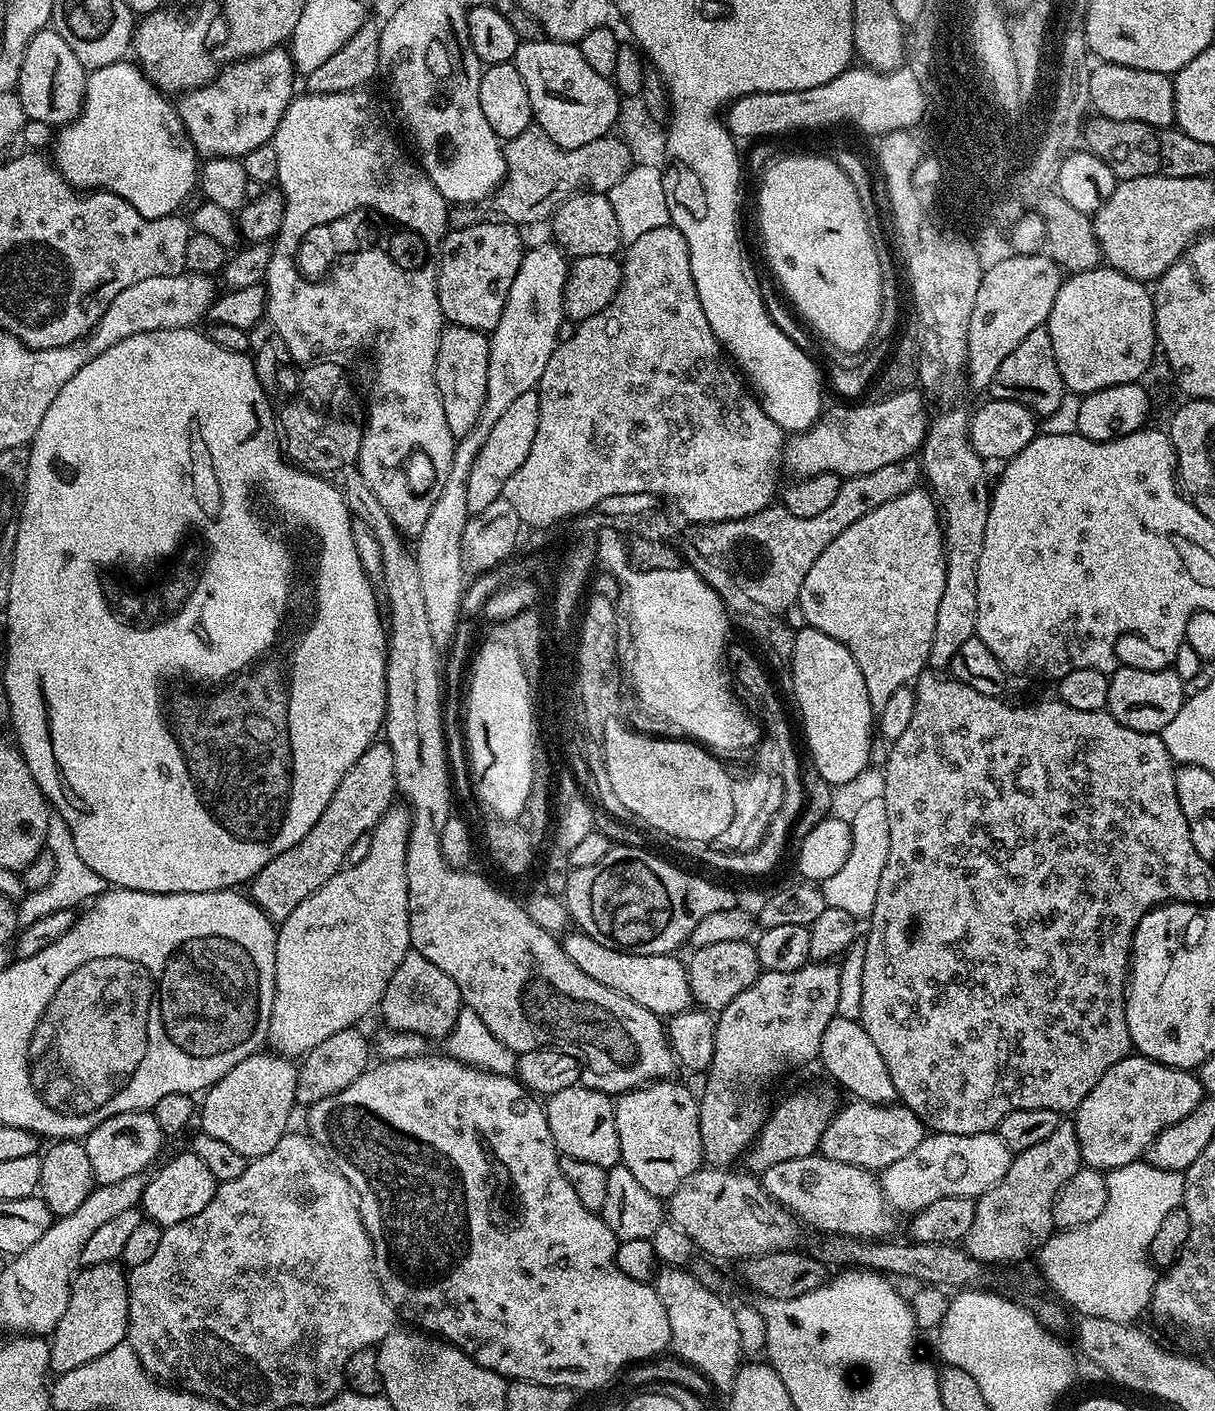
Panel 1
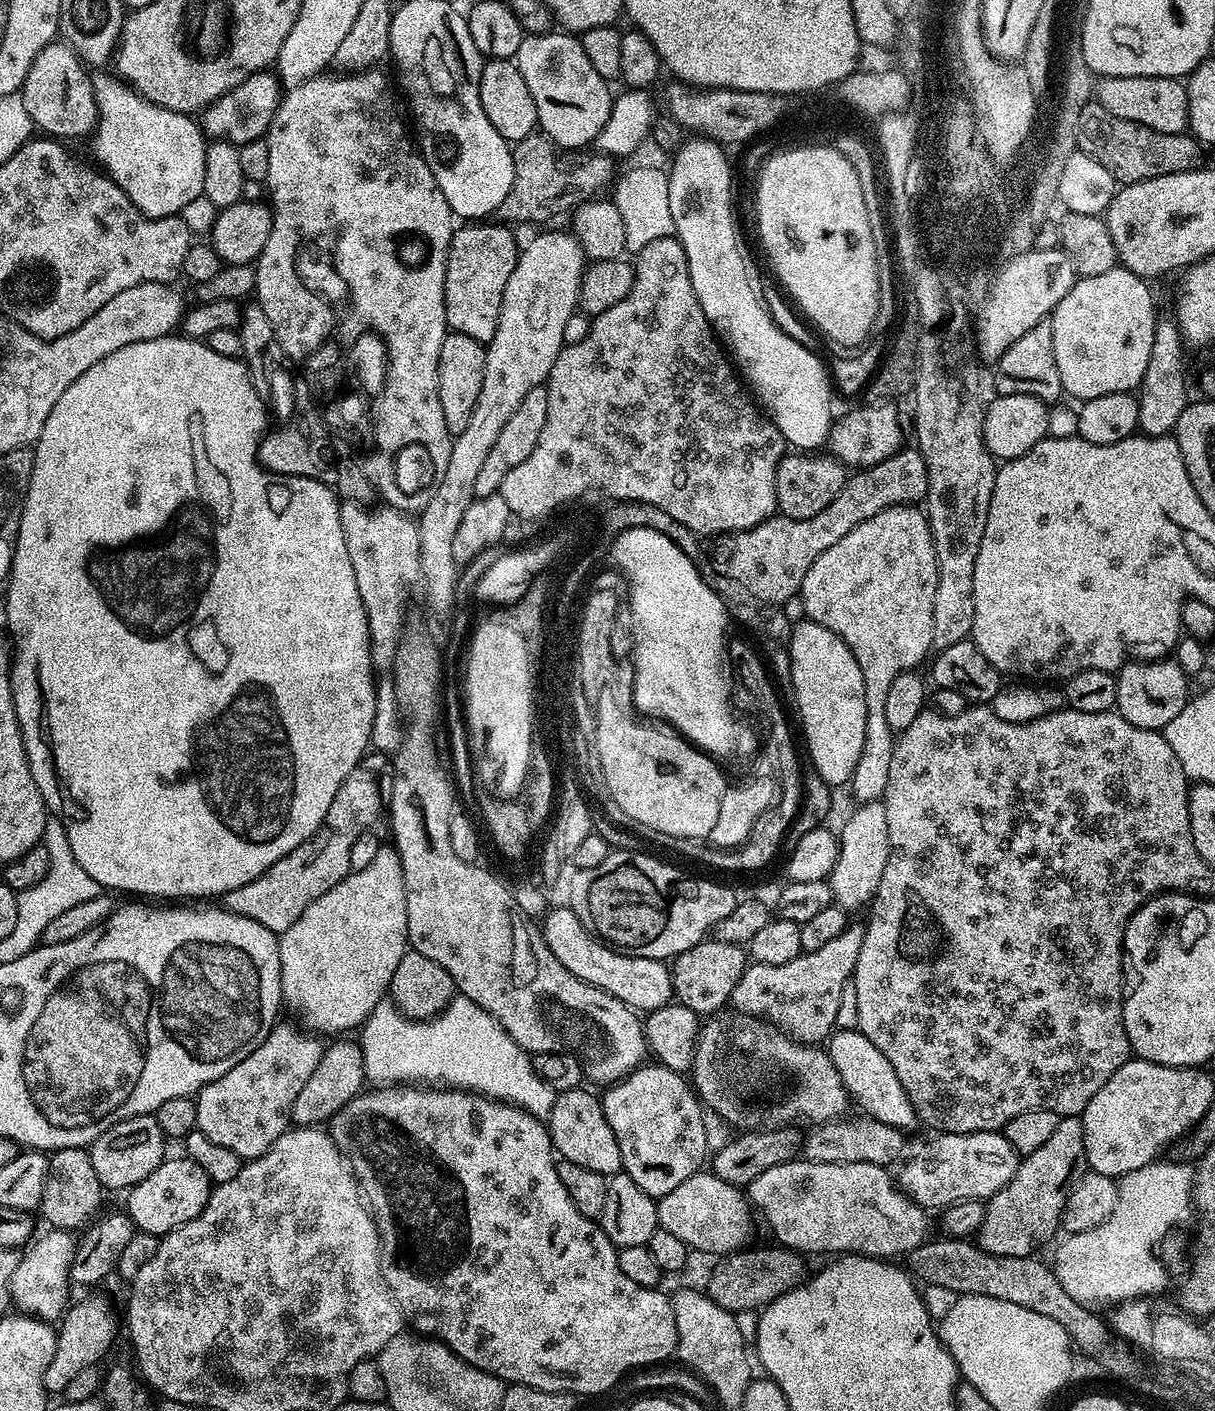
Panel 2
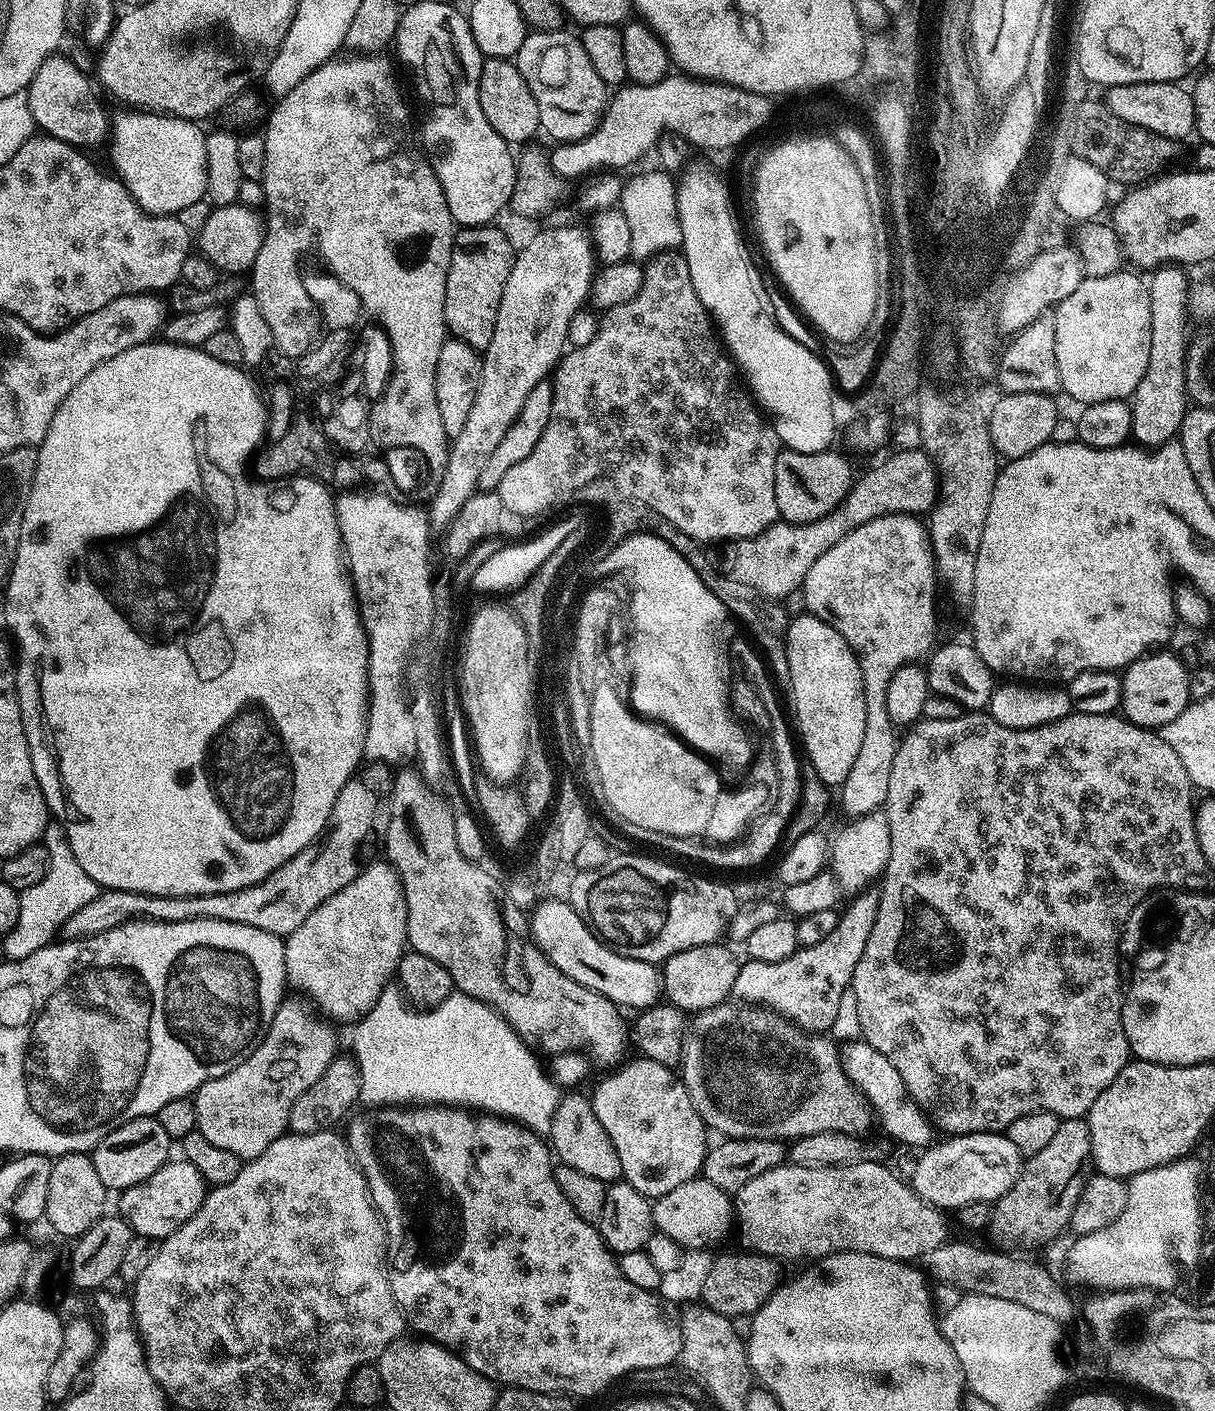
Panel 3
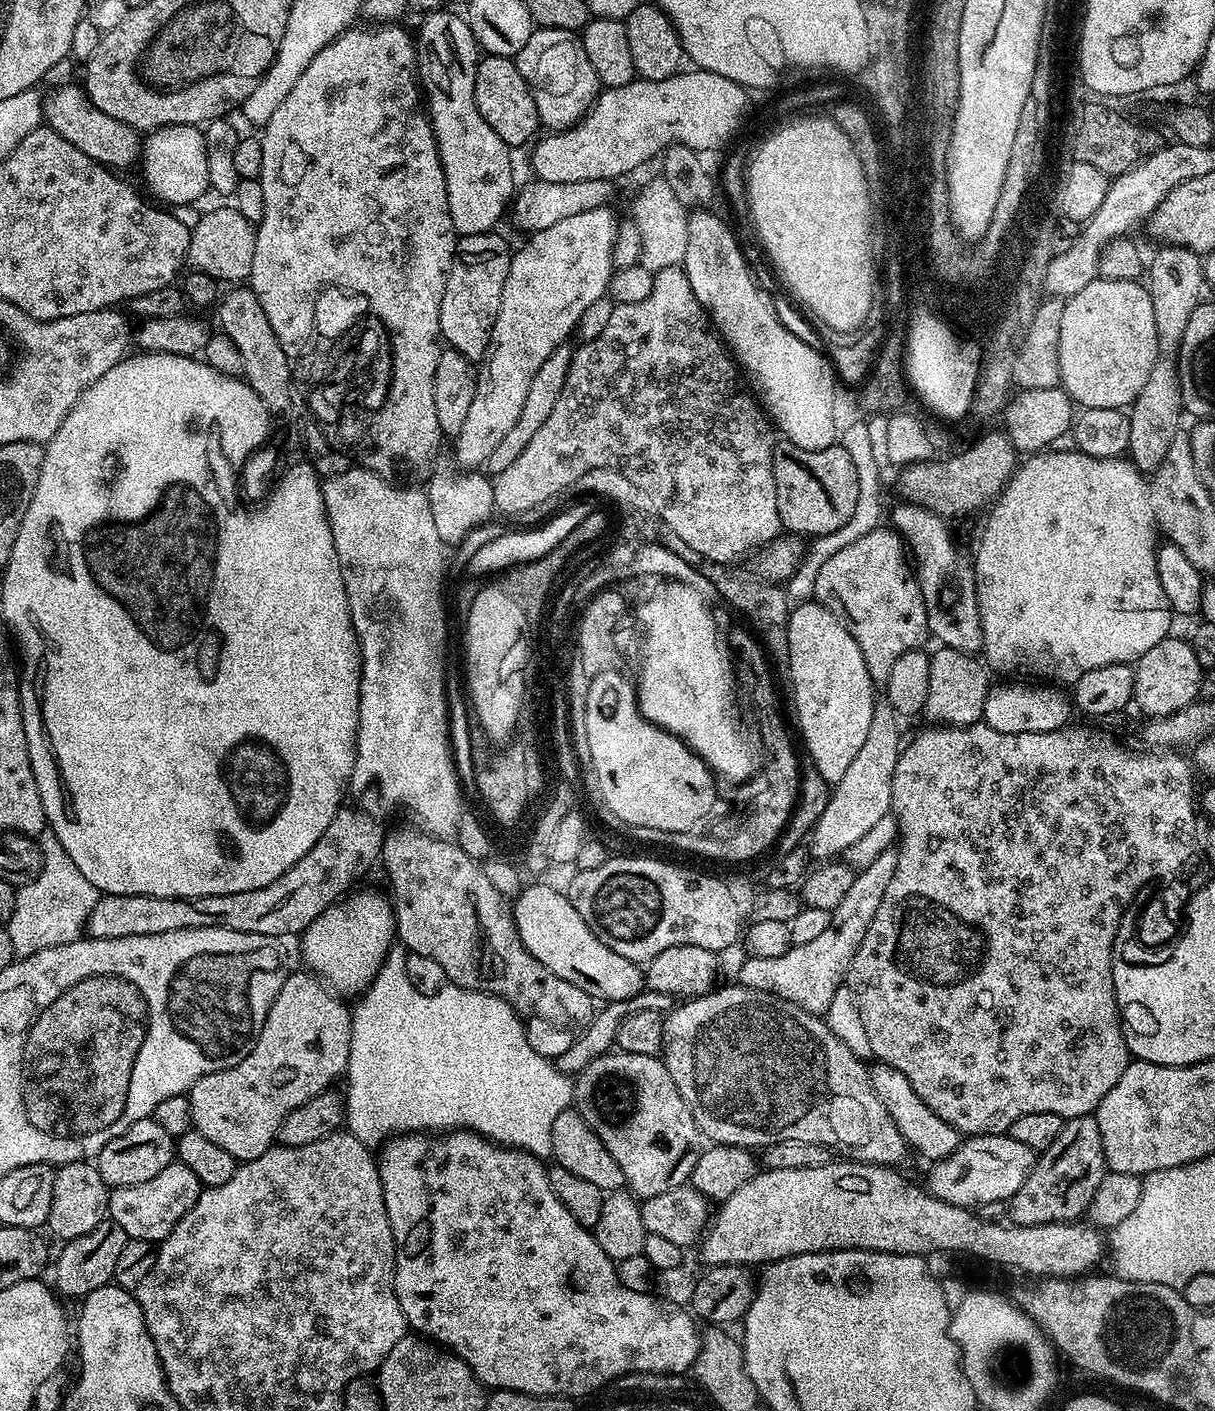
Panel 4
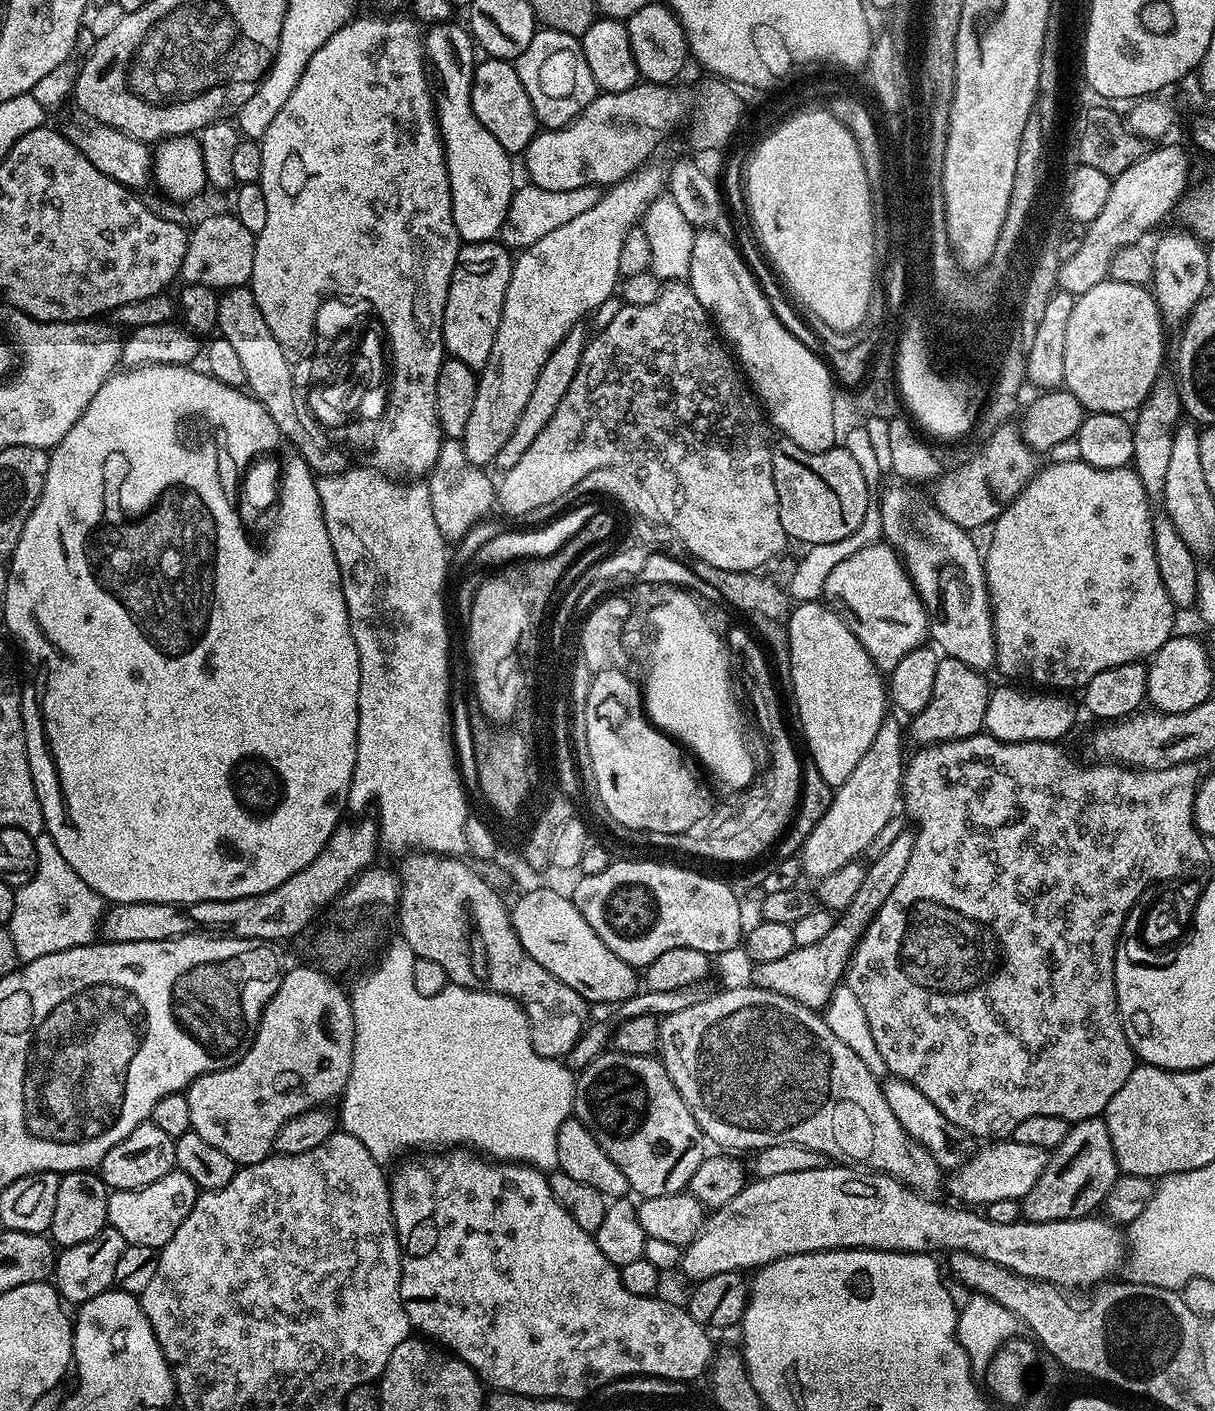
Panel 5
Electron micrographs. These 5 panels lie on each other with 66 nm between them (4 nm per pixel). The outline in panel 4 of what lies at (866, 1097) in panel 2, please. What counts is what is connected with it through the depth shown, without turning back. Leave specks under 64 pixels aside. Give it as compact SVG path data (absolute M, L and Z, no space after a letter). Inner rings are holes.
M876 1062L873 1065L868 1073L872 1089L874 1094L878 1094L878 1102L886 1106L886 1114L890 1114L894 1126L898 1126L905 1145L911 1151L913 1148L914 1151L921 1152L928 1162L935 1162L949 1156L962 1143L961 1133L957 1132L954 1126L942 1122L942 1118L938 1118L938 1114L934 1114L934 1110L930 1110L930 1106L922 1102L922 1098L918 1098L914 1086L906 1082L906 1074L894 1070L889 1064Z

